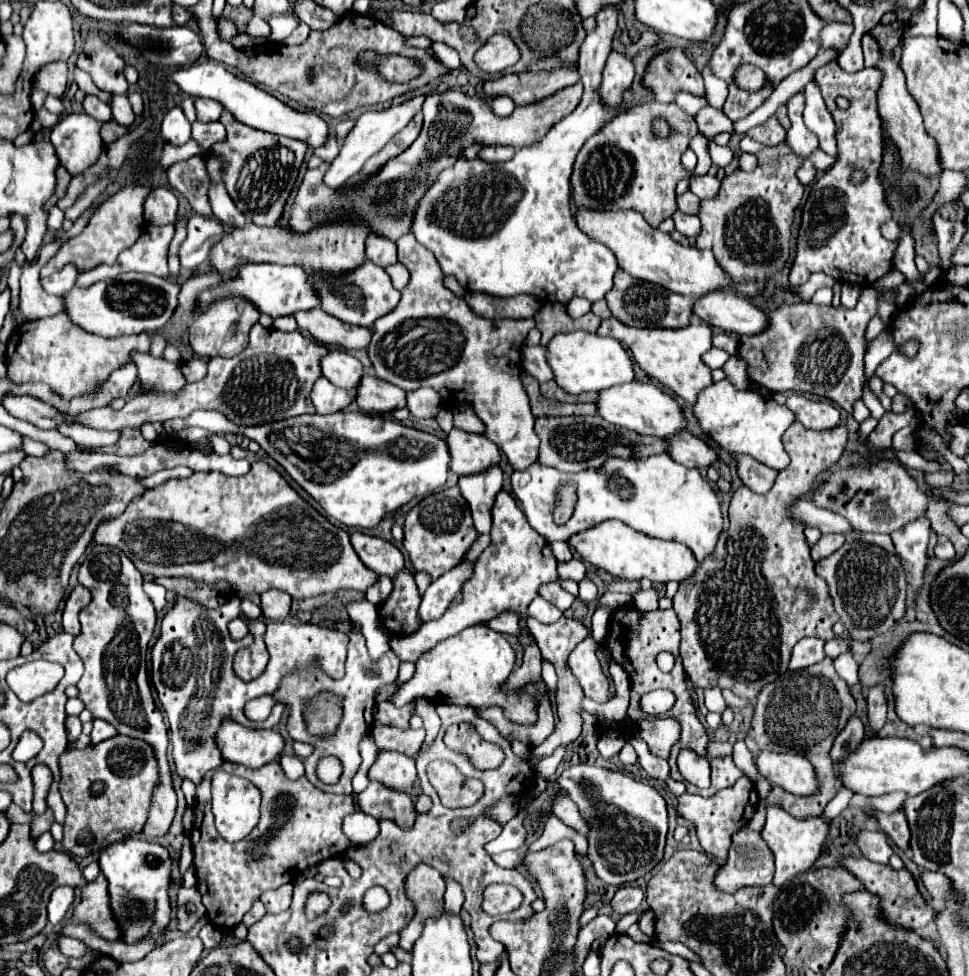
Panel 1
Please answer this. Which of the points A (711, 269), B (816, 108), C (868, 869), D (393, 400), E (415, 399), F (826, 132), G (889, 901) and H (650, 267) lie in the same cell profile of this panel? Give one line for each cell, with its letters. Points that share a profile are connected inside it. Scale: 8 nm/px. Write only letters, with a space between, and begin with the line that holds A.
A H
B F
C G
D
E

